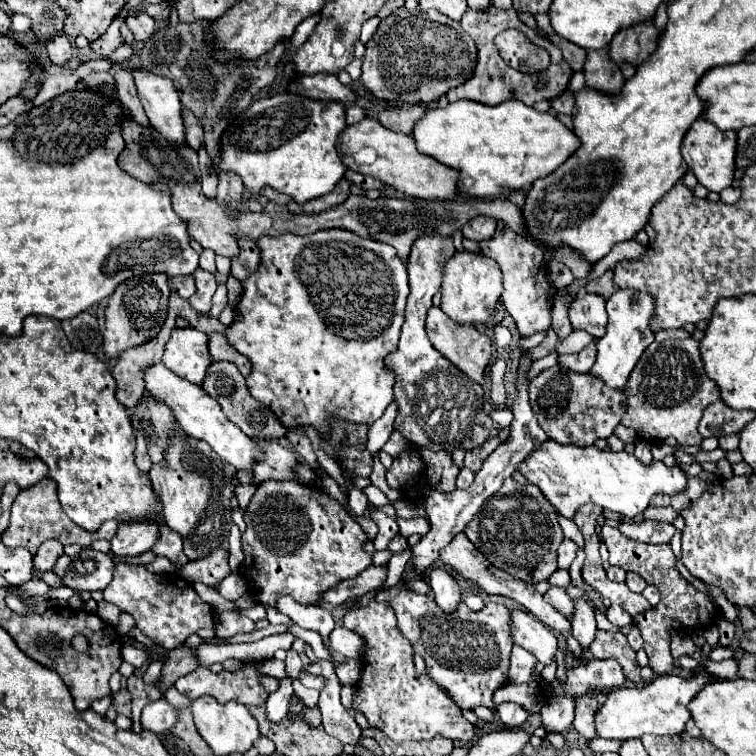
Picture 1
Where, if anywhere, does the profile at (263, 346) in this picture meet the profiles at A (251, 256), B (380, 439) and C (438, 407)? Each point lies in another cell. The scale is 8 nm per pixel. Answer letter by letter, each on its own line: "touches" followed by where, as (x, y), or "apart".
A: touches (258, 263)
B: touches (382, 413)
C: touches (399, 334)

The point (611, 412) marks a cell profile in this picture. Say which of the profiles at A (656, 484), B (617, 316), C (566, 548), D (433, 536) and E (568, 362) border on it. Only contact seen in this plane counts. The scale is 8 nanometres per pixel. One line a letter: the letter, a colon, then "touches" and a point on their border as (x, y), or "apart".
A: touches (570, 443)
B: touches (604, 381)
C: apart
D: touches (534, 413)
E: touches (572, 369)

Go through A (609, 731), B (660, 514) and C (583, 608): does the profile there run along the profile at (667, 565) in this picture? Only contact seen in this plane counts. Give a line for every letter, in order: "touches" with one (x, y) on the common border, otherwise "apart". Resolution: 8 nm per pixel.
A: touches (664, 674)
B: apart
C: apart

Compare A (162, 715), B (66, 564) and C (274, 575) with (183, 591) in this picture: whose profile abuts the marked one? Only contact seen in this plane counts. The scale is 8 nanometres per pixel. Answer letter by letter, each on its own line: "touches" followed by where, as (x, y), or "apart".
A: apart
B: touches (112, 577)
C: apart

